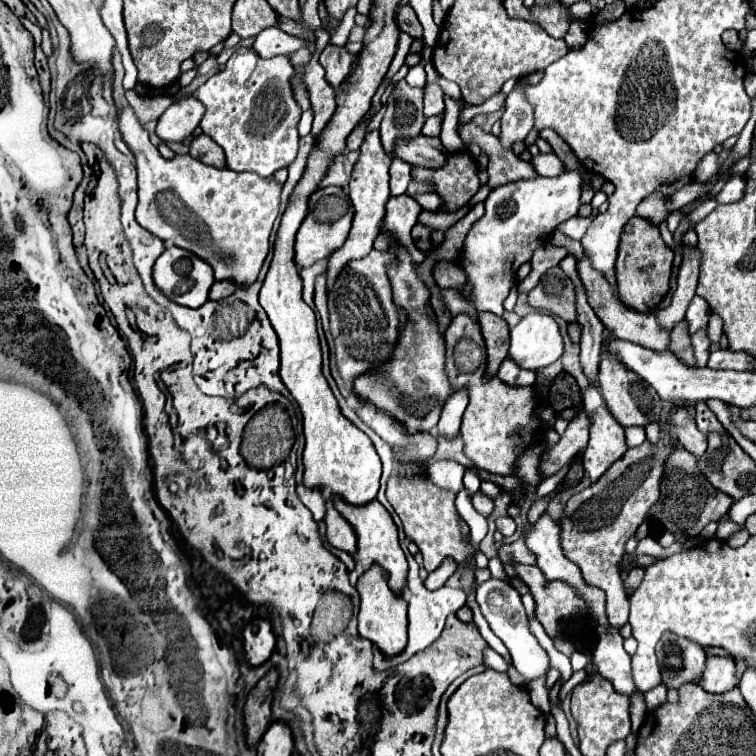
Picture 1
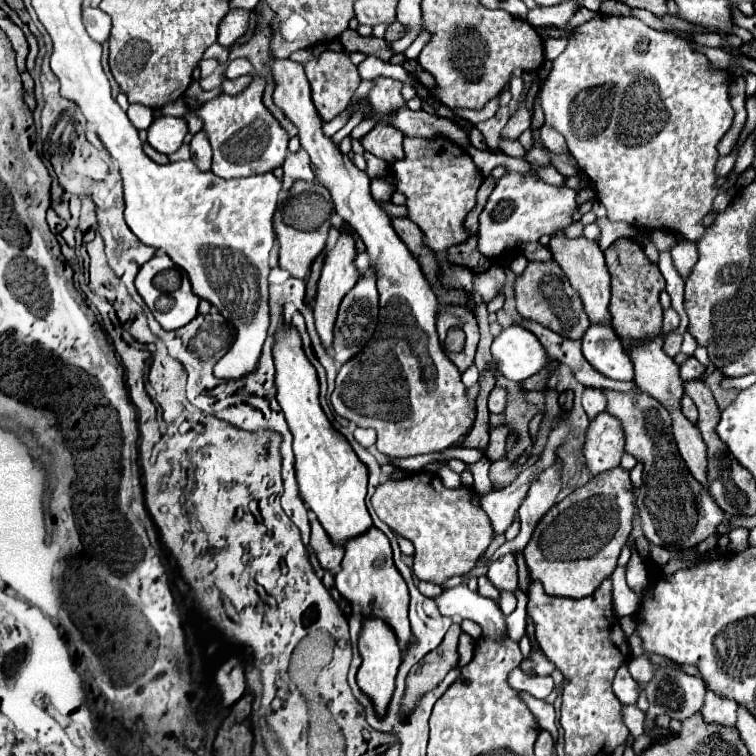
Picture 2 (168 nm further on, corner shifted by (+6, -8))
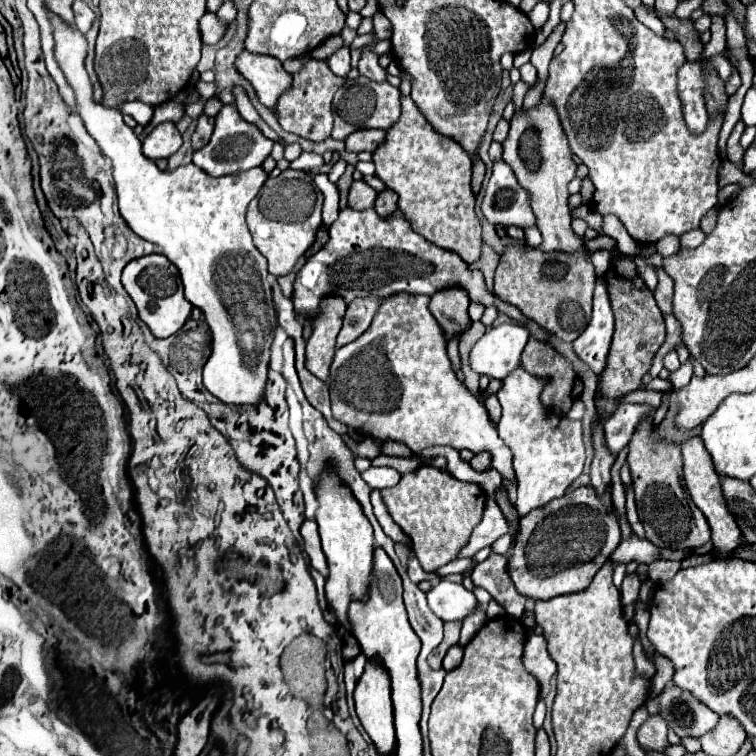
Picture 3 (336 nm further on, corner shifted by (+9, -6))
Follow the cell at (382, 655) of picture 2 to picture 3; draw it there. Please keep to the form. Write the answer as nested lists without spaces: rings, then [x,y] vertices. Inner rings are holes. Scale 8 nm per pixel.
[[[366,660],[364,674],[356,682],[354,702],[356,702],[356,714],[358,714],[364,730],[370,734],[372,742],[376,744],[378,752],[382,752],[382,754],[392,752],[392,748],[396,744],[396,734],[394,734],[394,716],[392,716],[388,672],[384,672],[384,668],[376,668],[376,664],[368,664],[368,660]]]

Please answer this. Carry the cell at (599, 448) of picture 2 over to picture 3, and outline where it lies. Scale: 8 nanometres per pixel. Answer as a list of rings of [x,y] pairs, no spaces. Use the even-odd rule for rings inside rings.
[[[620,404],[612,416],[604,422],[604,440],[606,448],[616,456],[632,438],[636,426],[644,414],[652,414],[654,408],[648,404]]]

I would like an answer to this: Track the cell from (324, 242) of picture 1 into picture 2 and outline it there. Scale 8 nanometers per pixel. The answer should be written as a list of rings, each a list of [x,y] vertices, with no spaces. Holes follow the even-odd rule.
[[[295,180],[291,186],[291,196],[277,206],[273,216],[275,238],[279,242],[279,268],[287,270],[293,278],[305,278],[311,270],[313,260],[325,248],[327,232],[329,232],[329,214],[333,212],[333,204],[329,198],[329,190],[319,182]]]

